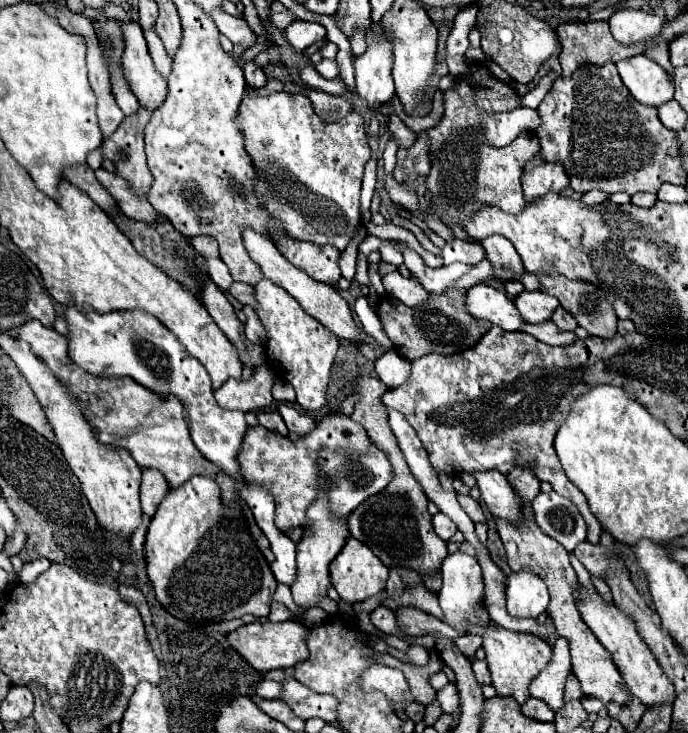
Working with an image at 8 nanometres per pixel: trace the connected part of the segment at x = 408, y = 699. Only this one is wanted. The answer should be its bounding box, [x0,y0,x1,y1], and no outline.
[359,664,415,712]

